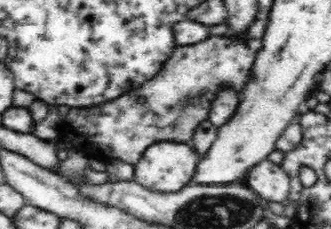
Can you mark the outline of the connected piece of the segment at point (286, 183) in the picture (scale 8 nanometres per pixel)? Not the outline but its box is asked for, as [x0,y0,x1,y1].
[245,159,290,203]

